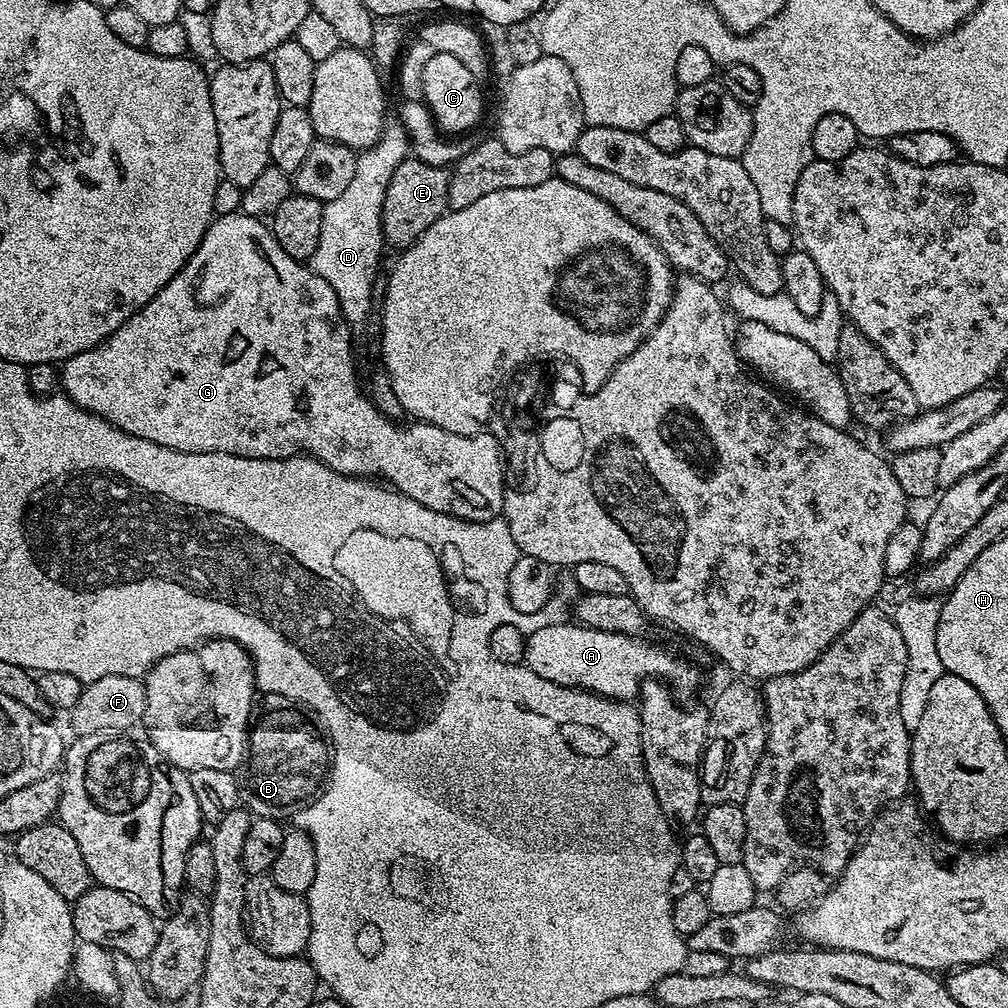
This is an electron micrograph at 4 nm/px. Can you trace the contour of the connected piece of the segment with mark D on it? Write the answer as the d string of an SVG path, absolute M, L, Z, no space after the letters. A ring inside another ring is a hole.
M393 123L381 133L371 147L356 157L353 181L343 194L324 204L318 249L308 261L309 267L330 283L338 295L343 318L352 330L353 339L360 339L372 314L372 287L380 268L380 255L386 249L382 230L382 202L394 170L409 155L409 140L401 123ZM380 268L380 269L379 269Z

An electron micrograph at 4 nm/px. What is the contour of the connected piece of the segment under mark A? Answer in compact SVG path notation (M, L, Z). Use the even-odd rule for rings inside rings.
M577 622L551 624L542 626L542 630L527 633L523 663L531 668L532 675L546 678L546 682L567 688L582 688L612 700L629 702L639 697L640 685L646 680L662 680L677 689L692 688L699 682L699 674L686 661L646 641L626 634L585 628Z

